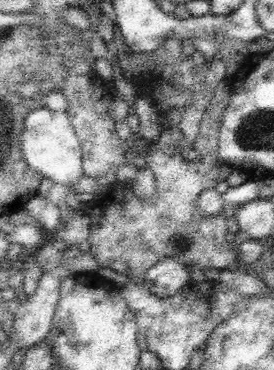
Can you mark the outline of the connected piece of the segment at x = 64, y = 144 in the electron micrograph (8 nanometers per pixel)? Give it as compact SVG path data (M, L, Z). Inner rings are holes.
M47 107L36 108L26 117L21 135L22 154L28 166L56 185L74 185L84 174L82 147L73 124L64 109L52 111Z

